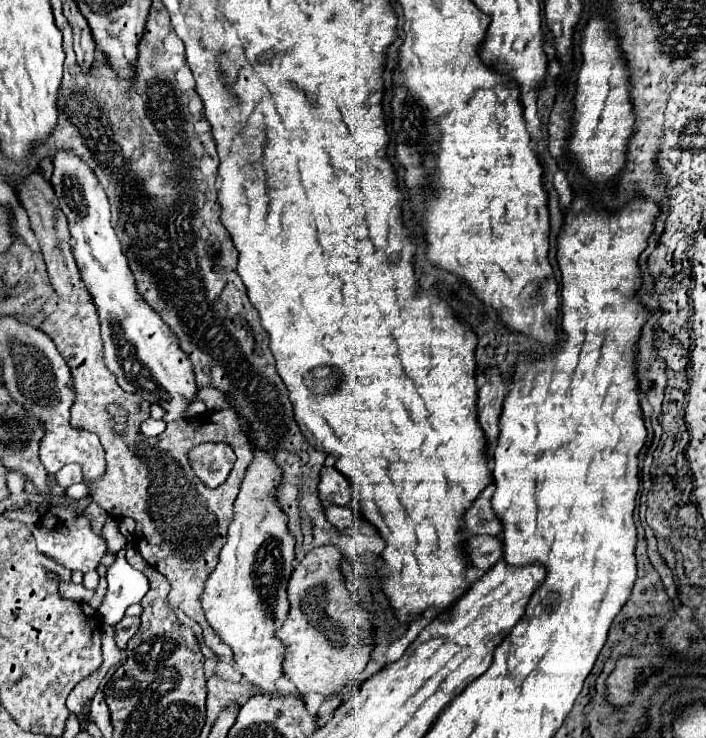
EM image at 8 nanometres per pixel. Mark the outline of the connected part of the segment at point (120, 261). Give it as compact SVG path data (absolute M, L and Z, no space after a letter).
M57 150L53 156L53 174L51 174L53 190L61 202L63 212L67 214L67 224L71 228L71 244L73 244L73 256L77 260L77 266L81 268L81 276L93 296L95 306L99 308L99 320L101 320L101 336L105 342L105 362L107 368L115 374L117 384L125 392L141 394L147 402L159 404L165 410L163 420L173 422L187 416L189 404L197 398L197 384L193 374L193 364L189 362L187 354L179 348L175 334L165 326L165 322L141 300L141 296L135 290L135 278L127 266L127 258L121 252L119 238L111 226L111 210L107 196L97 182L93 170L71 150Z

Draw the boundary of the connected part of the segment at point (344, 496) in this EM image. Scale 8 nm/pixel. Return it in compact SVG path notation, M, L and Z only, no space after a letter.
M327 456L325 466L321 468L321 480L319 480L319 498L323 502L331 502L337 506L349 506L351 504L351 484L347 482L347 478L335 470L333 466L333 458Z

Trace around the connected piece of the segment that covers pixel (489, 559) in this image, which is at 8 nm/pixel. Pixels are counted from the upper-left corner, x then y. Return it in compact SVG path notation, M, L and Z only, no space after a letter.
M471 536L465 546L471 566L489 570L503 558L503 542L495 536Z

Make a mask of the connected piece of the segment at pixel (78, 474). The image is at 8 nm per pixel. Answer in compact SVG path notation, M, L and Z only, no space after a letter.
M67 464L55 474L57 482L63 486L63 488L69 488L69 486L77 483L84 482L84 476L81 470L81 466L77 464Z

